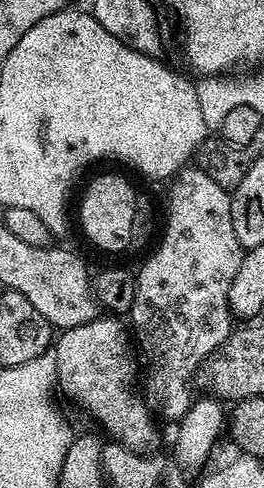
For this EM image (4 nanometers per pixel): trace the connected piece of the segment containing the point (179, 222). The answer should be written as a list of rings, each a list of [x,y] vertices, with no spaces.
[[[185,167],[171,178],[172,190],[168,193],[168,222],[164,225],[164,238],[156,253],[150,254],[145,259],[144,266],[135,274],[136,294],[130,310],[130,329],[142,358],[144,401],[152,414],[157,418],[165,417],[171,423],[179,422],[192,406],[192,384],[200,365],[232,334],[234,318],[232,308],[228,305],[228,292],[244,258],[238,235],[234,235],[229,190],[214,183],[207,169],[192,168]]]

